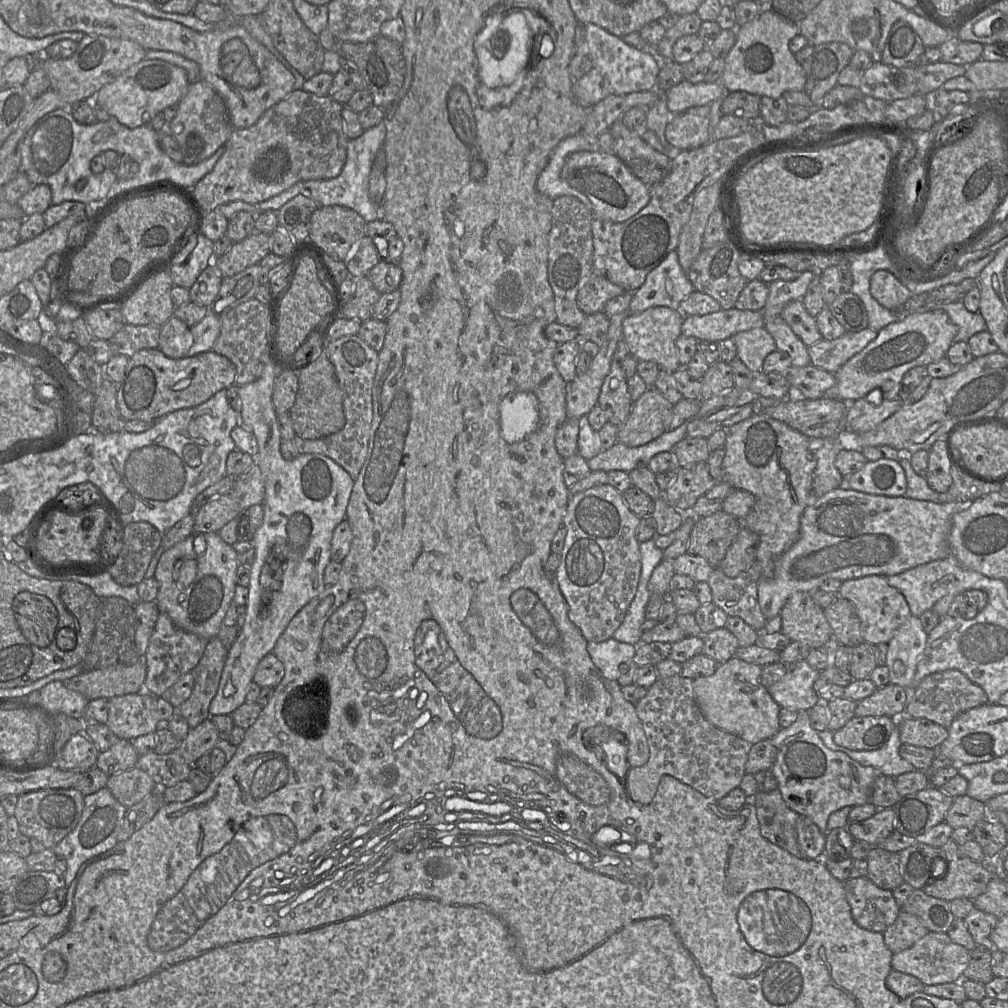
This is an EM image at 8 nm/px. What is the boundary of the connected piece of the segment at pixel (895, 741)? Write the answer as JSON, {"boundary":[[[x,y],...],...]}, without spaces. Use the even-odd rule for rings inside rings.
{"boundary":[[[897,728],[892,732],[888,742],[882,748],[874,751],[852,751],[839,746],[833,740],[833,732],[829,730],[819,731],[818,735],[832,751],[844,753],[862,766],[876,768],[882,775],[895,779],[903,773],[916,770],[911,763],[903,759],[899,754],[902,743],[899,738],[899,729]]]}

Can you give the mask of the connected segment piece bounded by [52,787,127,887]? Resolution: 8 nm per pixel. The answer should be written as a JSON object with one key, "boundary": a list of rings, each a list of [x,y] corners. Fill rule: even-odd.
{"boundary":[[[106,787],[84,796],[84,809],[78,824],[52,848],[56,856],[63,856],[67,861],[67,868],[63,873],[66,887],[73,881],[83,862],[117,845],[126,810],[127,807],[118,802]]]}

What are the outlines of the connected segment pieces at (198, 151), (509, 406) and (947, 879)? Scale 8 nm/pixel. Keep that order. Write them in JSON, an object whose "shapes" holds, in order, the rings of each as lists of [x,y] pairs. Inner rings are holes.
{"shapes":[[[[146,50],[144,59],[163,60],[183,68],[187,73],[188,89],[176,105],[177,113],[174,119],[168,124],[168,129],[182,153],[182,163],[187,166],[196,165],[224,147],[234,128],[221,96],[212,86],[200,79],[198,64],[180,54],[164,50]]],[[[533,393],[509,394],[499,406],[500,434],[507,443],[519,442],[535,430],[538,418],[538,401]]],[[[952,841],[942,846],[945,857],[939,855],[939,858],[947,861],[947,871],[942,878],[922,888],[927,895],[946,901],[955,898],[974,900],[985,891],[987,884],[993,878],[992,870],[987,864],[964,855],[958,846]]]]}

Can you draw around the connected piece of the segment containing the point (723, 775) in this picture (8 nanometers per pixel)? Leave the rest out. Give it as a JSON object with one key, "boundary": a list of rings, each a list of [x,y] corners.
{"boundary":[[[682,675],[659,677],[635,708],[648,740],[650,756],[645,765],[628,773],[627,787],[633,799],[643,805],[651,803],[664,775],[671,775],[717,801],[739,788],[752,745],[706,720],[694,699],[692,679]]]}

